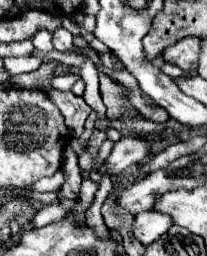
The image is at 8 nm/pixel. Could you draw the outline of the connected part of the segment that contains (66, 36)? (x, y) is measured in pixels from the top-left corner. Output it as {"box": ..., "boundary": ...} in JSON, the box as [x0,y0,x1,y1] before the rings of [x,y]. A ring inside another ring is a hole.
{"box":[53,27,75,53],"boundary":[[[57,27],[53,31],[53,45],[55,45],[55,49],[59,49],[63,53],[75,53],[73,51],[73,35],[63,27]]]}

